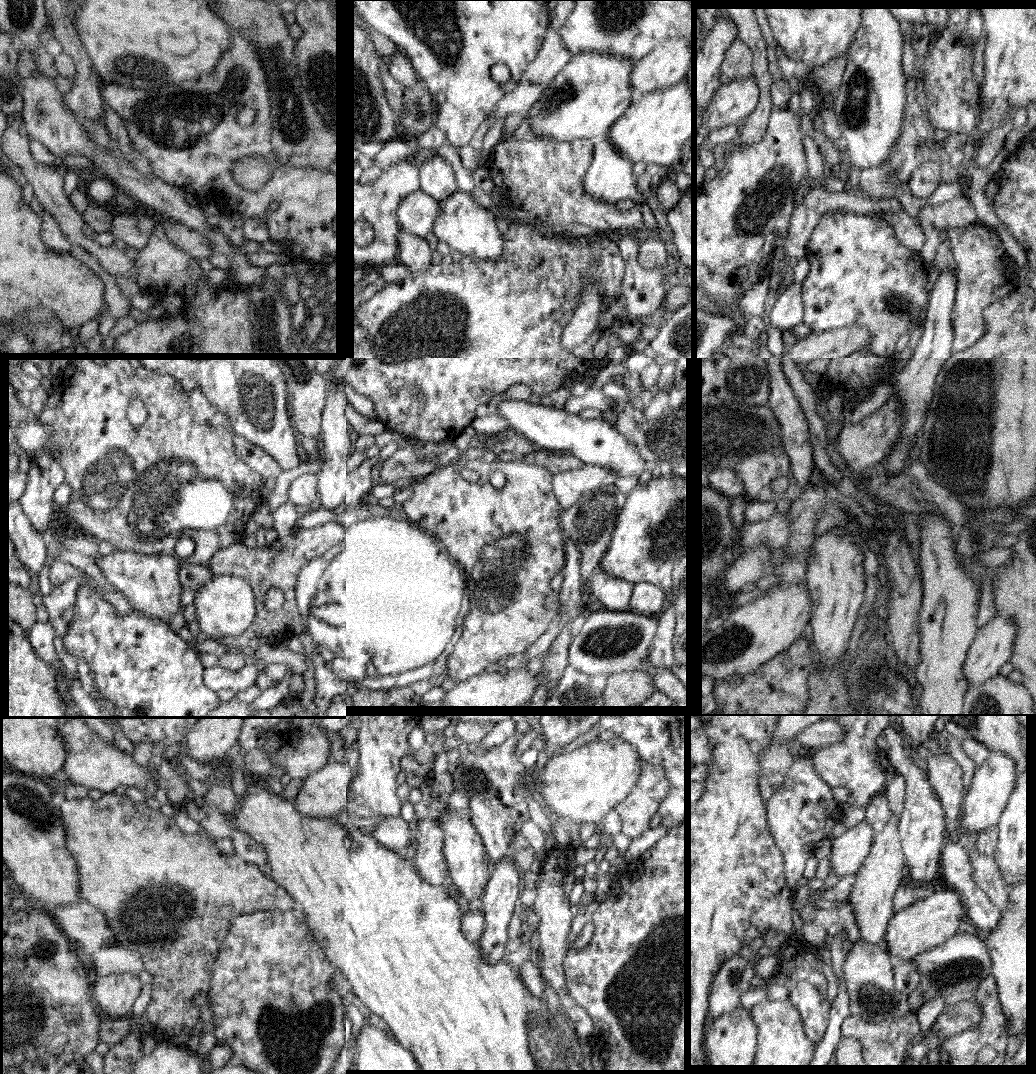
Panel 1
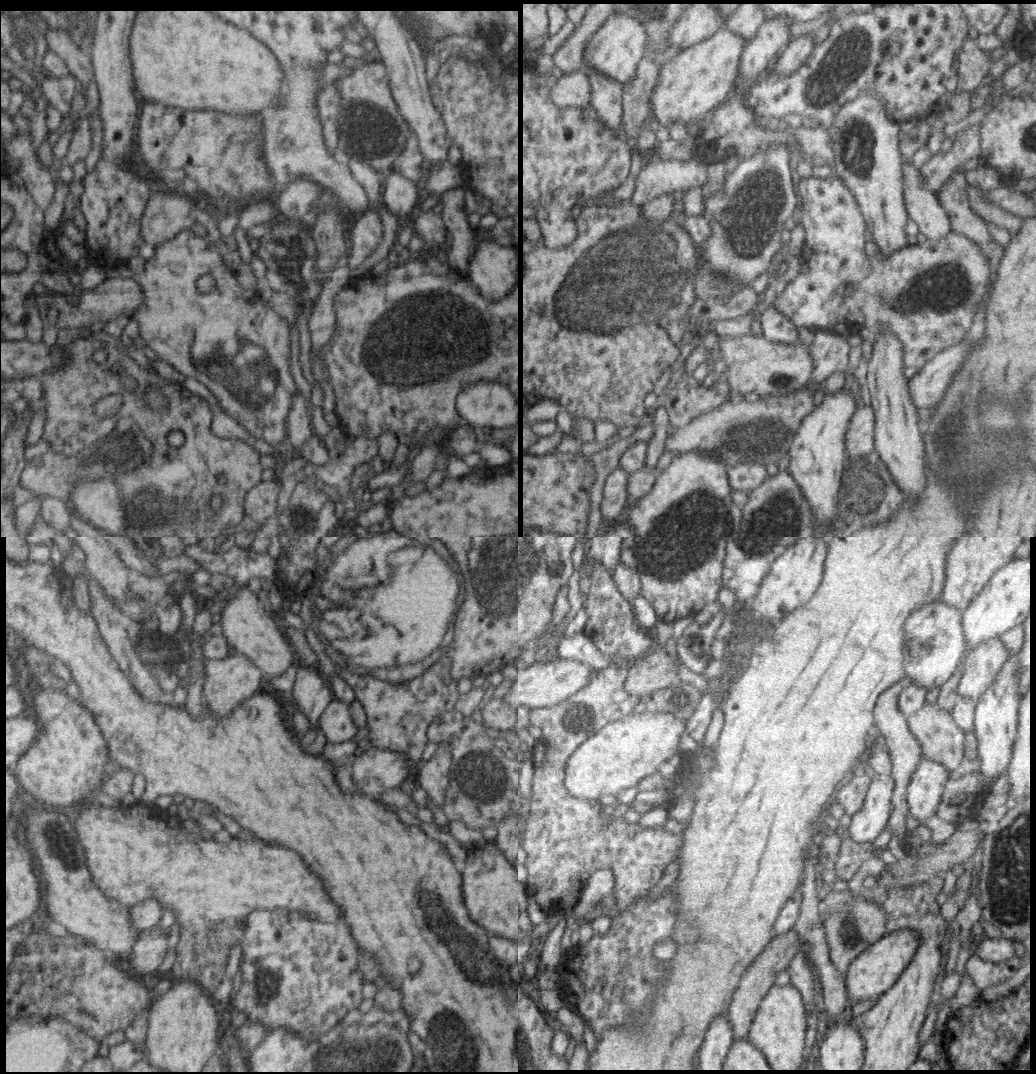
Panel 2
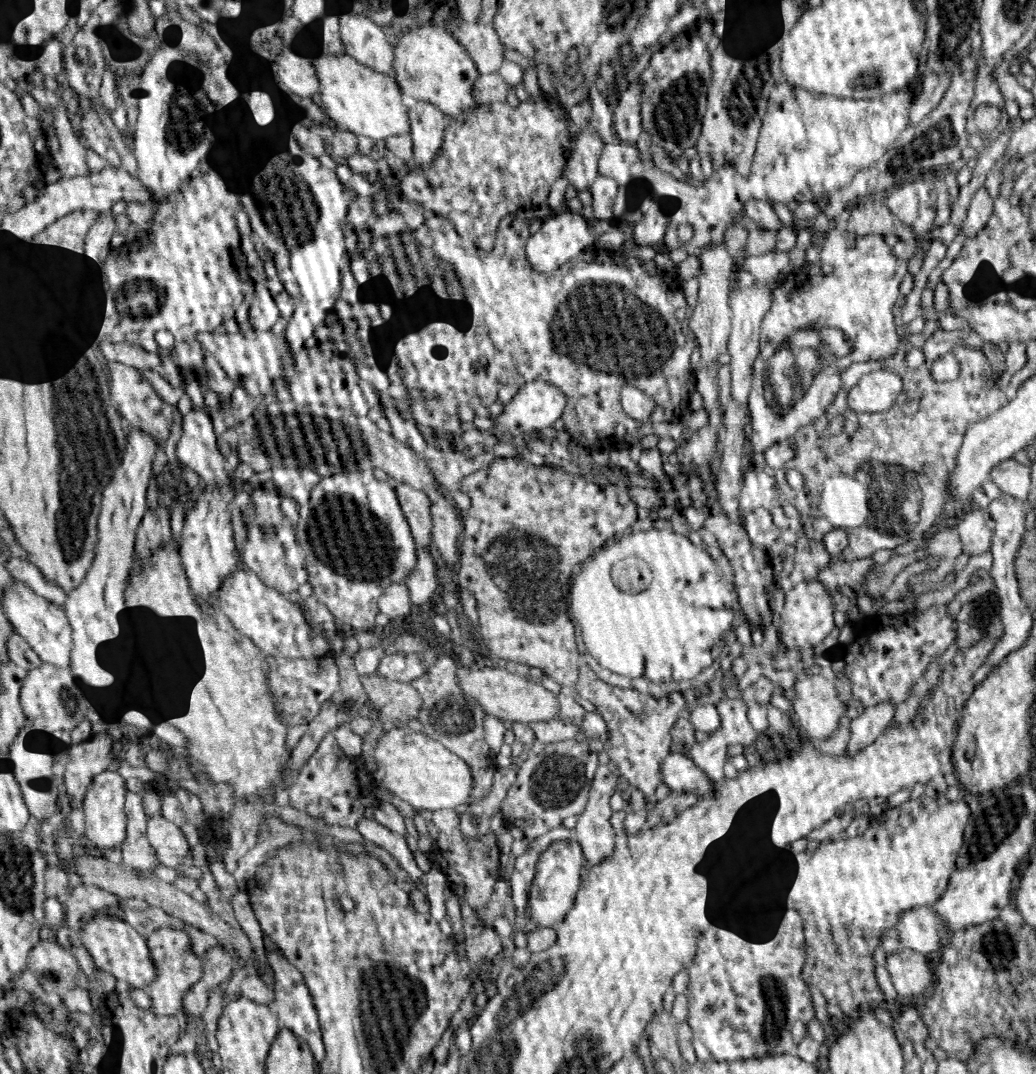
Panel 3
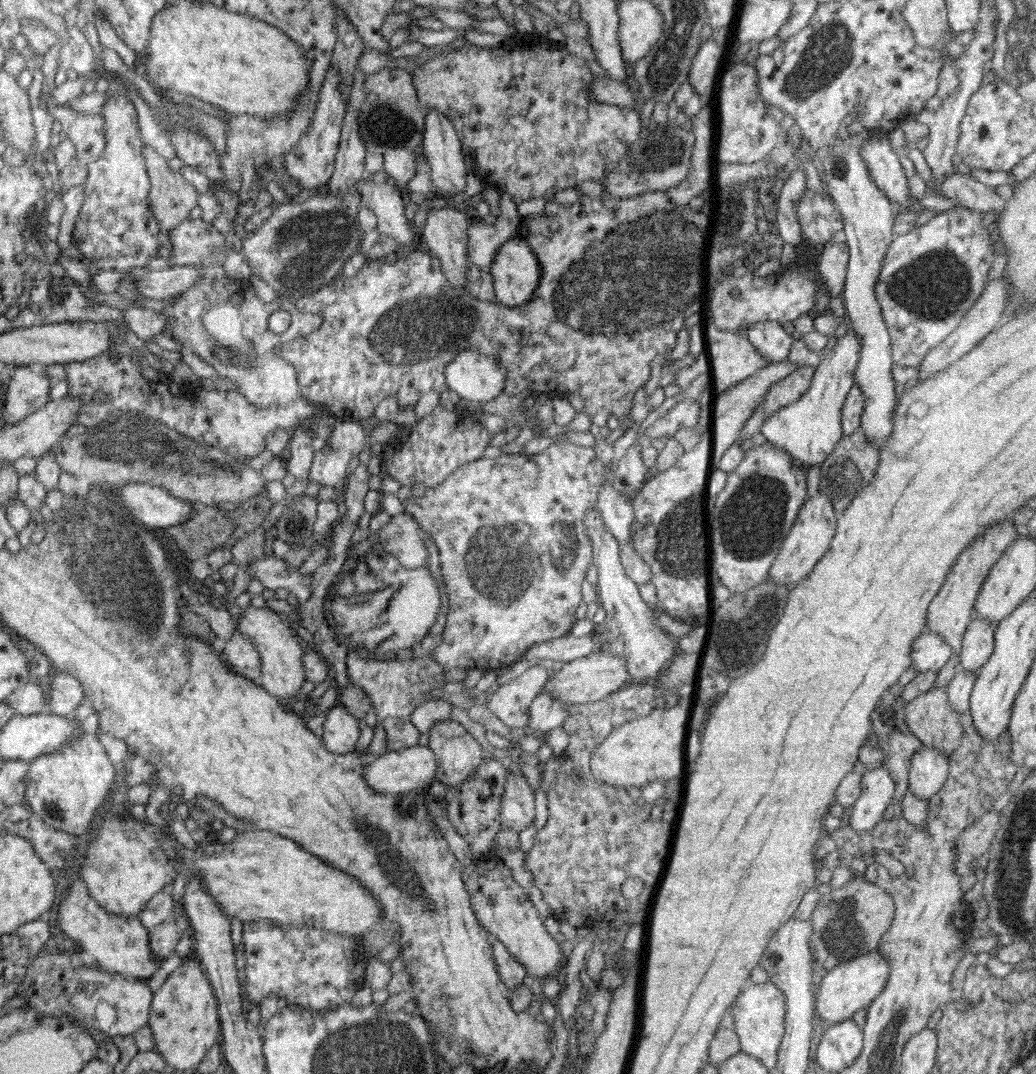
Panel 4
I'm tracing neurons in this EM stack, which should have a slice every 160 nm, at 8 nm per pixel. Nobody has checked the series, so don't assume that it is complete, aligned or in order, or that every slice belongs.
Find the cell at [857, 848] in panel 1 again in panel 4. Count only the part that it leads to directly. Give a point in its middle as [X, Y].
[878, 786]

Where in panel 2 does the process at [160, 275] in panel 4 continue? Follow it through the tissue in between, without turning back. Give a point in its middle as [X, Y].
[119, 298]

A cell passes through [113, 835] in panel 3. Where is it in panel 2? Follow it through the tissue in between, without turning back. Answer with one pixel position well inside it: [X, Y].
[926, 787]

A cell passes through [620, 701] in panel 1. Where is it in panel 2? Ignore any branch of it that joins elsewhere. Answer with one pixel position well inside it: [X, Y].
[655, 671]

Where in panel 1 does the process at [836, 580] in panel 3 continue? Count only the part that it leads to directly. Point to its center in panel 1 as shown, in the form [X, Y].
[152, 583]

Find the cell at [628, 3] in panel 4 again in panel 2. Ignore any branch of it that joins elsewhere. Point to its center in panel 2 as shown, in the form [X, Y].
[616, 47]

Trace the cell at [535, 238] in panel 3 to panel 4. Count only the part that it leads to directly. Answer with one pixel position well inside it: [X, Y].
[516, 273]

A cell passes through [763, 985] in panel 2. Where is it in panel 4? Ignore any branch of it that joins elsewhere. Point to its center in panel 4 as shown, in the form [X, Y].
[725, 1044]

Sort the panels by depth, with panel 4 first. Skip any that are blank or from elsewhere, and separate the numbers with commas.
4, 2, 3, 1

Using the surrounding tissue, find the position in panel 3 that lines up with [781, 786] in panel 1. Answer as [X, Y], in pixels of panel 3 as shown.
[243, 795]

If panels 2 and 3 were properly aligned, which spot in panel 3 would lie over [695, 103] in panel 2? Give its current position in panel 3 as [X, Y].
[344, 100]

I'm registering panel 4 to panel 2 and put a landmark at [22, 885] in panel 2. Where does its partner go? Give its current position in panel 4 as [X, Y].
[19, 888]

